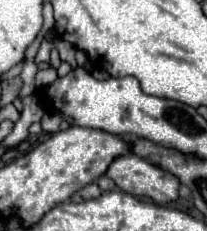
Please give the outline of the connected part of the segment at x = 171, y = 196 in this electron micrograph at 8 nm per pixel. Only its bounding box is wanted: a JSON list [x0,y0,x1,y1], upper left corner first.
[106,155,180,205]

